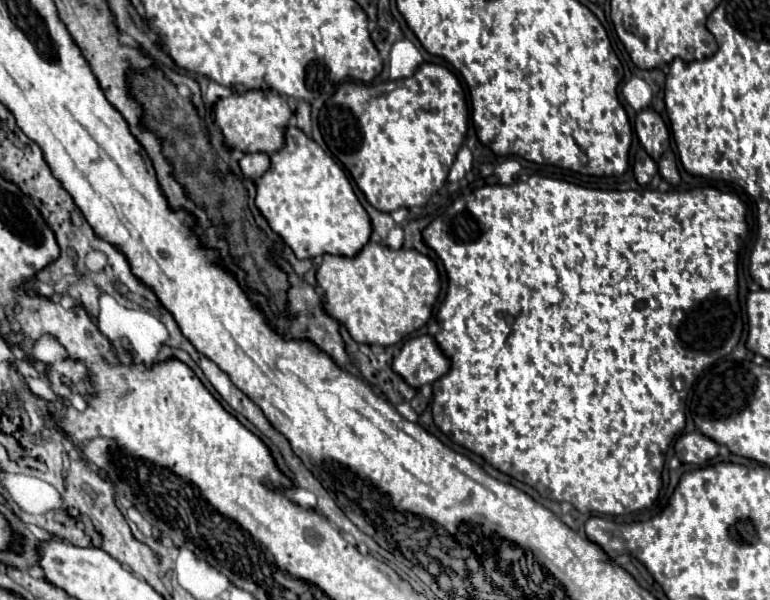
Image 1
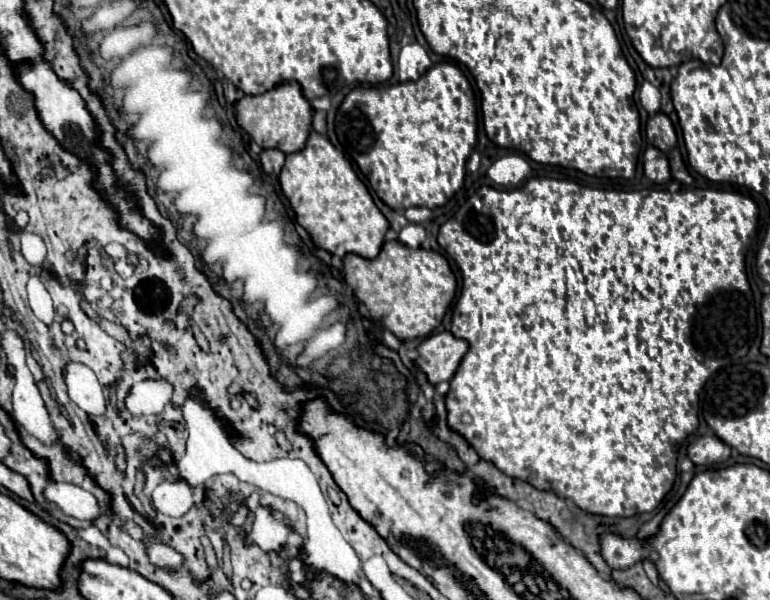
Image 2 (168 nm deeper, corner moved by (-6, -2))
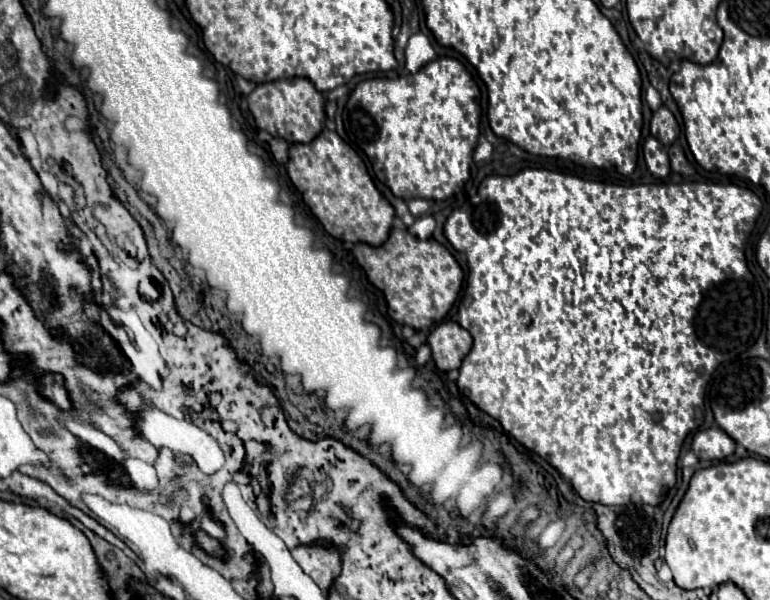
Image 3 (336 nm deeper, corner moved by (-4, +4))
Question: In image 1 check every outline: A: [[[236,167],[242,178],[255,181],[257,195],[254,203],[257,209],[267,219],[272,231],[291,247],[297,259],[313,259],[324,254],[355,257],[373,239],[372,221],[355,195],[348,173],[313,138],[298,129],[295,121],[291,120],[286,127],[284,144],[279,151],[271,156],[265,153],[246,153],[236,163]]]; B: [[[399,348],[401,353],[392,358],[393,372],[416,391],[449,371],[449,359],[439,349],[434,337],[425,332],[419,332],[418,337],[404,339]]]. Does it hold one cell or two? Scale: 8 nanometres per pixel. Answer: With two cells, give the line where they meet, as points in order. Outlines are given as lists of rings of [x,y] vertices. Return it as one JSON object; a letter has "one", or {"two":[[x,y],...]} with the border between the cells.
{"A":{"two":[[270,156],[269,166],[256,182]]},"B":"one"}

